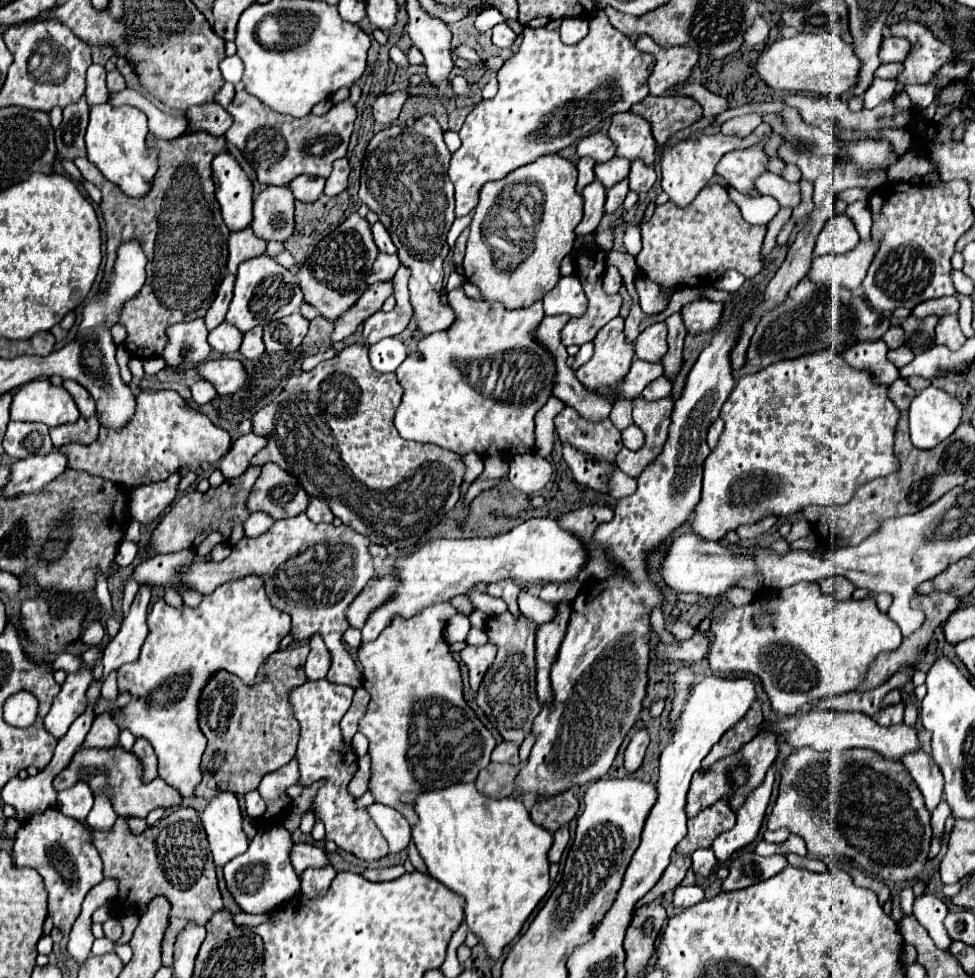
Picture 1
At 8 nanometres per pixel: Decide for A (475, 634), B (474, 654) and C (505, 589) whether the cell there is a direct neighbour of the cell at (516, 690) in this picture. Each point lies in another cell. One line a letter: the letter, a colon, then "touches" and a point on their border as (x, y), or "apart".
A: touches (486, 635)
B: touches (489, 665)
C: touches (513, 613)

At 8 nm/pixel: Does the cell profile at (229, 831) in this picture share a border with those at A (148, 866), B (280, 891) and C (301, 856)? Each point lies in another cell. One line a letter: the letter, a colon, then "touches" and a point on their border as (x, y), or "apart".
A: touches (207, 840)
B: touches (239, 855)
C: apart

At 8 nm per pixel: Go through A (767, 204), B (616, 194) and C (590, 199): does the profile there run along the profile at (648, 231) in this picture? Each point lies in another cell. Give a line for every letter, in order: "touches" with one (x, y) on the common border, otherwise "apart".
A: touches (740, 211)
B: apart
C: apart

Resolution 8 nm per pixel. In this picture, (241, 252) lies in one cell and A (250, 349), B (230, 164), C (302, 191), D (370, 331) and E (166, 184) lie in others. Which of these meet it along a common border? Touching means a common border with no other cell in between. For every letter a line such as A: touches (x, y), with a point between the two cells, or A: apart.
A: apart
B: touches (240, 229)
C: apart
D: apart
E: touches (227, 252)

